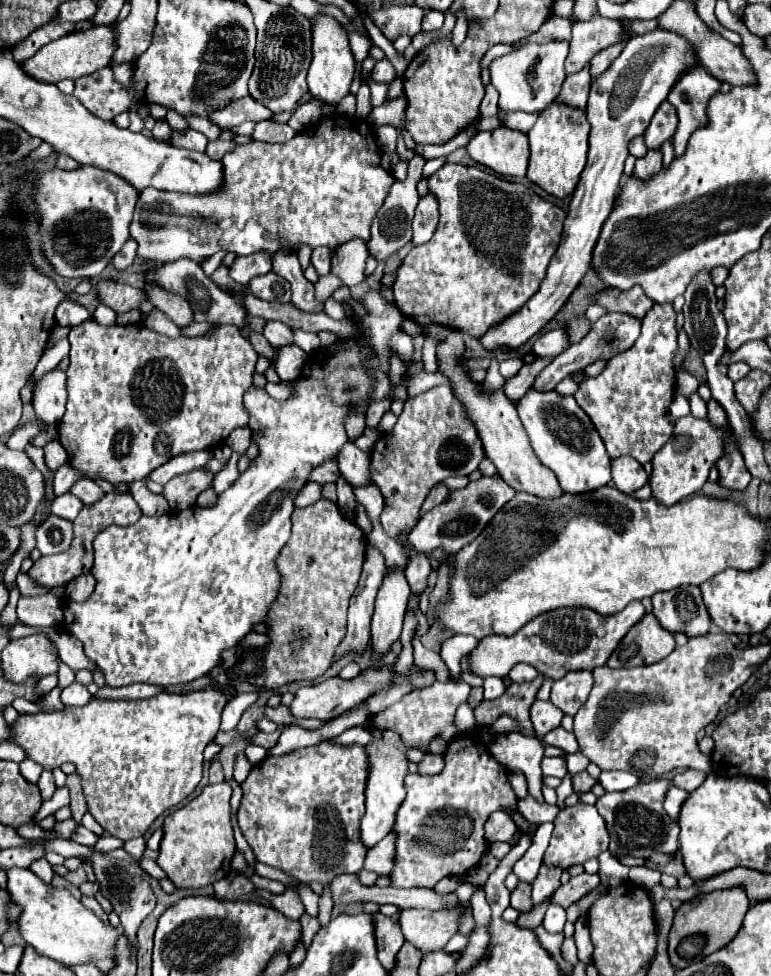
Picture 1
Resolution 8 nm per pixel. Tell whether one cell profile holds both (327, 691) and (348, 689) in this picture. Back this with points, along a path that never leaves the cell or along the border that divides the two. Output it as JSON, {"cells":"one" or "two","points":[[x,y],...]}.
{"cells":"one","points":[[335,681]]}

